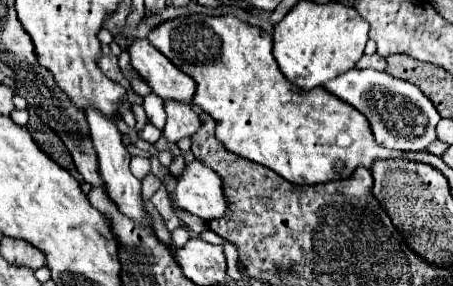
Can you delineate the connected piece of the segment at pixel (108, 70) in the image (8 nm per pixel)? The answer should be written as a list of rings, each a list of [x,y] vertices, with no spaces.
[[[103,45],[101,49],[103,49],[103,55],[101,55],[101,59],[99,59],[101,71],[103,71],[109,79],[113,79],[113,81],[121,83],[125,89],[129,89],[129,81],[123,77],[121,69],[119,69],[119,63],[117,63],[117,57],[111,53],[109,45]]]

